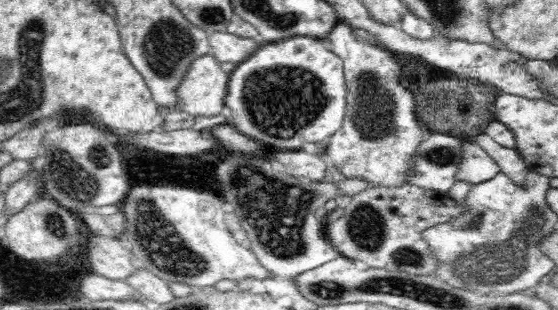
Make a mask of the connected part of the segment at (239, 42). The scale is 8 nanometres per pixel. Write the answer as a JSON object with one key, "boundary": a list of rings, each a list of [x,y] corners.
{"boundary":[[[229,32],[208,34],[211,43],[210,54],[219,62],[242,63],[257,49],[263,48],[260,39],[240,38]]]}

